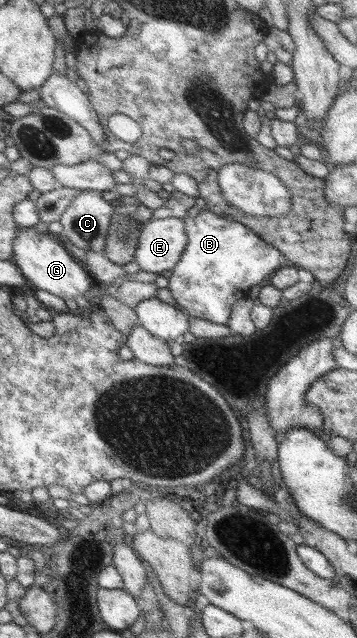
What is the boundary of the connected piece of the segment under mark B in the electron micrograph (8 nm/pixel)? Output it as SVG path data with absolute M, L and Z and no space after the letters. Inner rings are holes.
M202 210L196 217L183 217L188 241L178 263L168 278L168 289L176 307L189 317L216 324L228 322L232 304L249 297L254 285L280 269L285 257L257 233L238 220Z

